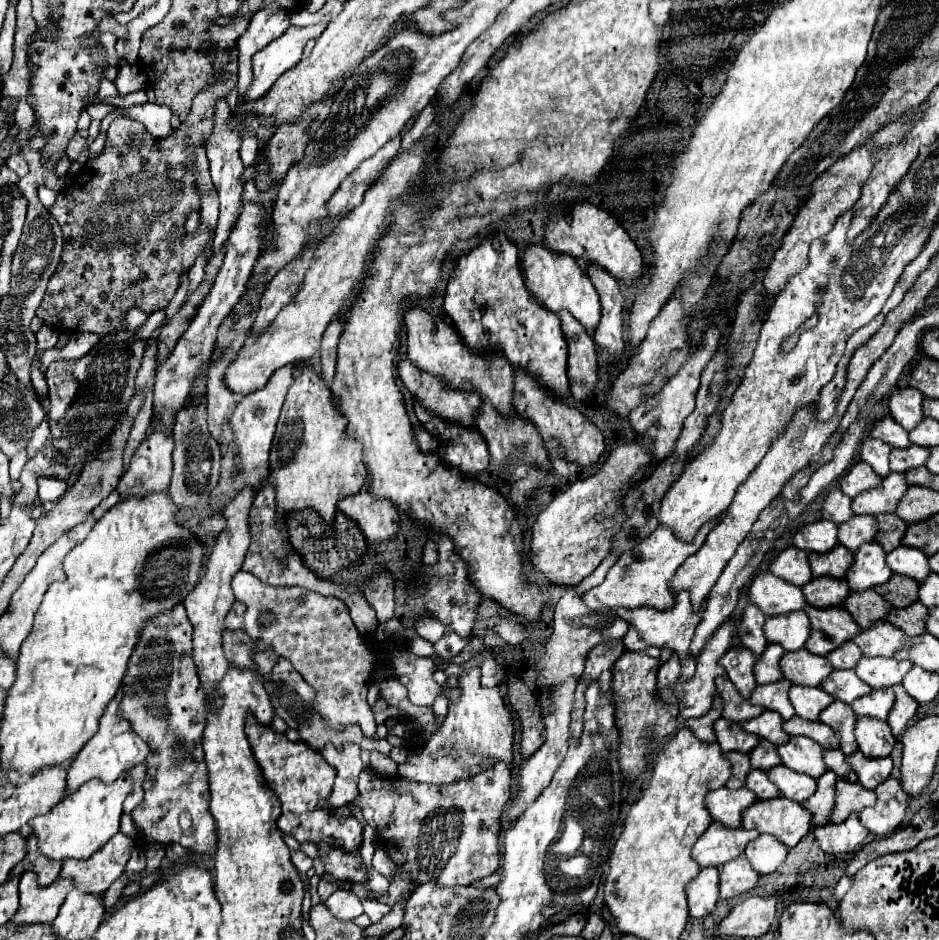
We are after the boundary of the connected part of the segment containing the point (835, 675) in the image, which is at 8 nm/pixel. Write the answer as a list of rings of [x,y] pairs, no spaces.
[[[834,670],[824,684],[820,684],[822,690],[826,690],[830,696],[850,704],[852,700],[872,692],[872,688],[868,684],[864,684],[854,670]]]

